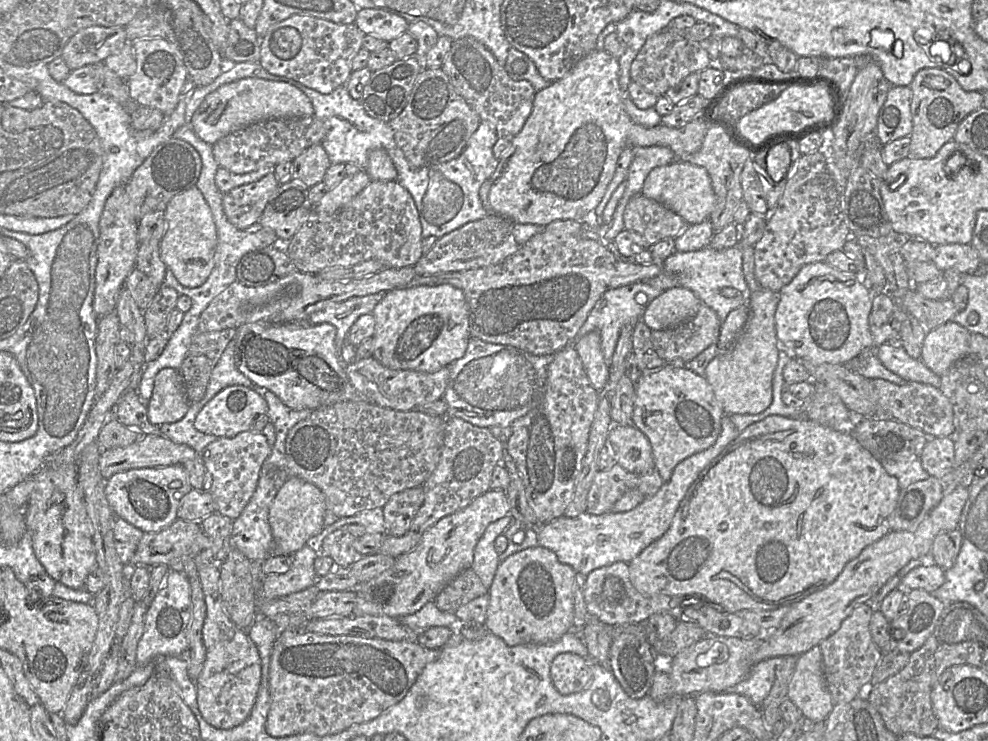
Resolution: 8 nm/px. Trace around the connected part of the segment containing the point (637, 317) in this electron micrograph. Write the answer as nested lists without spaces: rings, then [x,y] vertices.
[[[636,282],[606,291],[597,301],[584,324],[580,328],[577,338],[581,338],[592,331],[598,331],[601,336],[601,350],[604,359],[606,363],[610,365],[621,329],[625,325],[635,327],[636,324],[643,319],[647,304],[664,291],[665,290],[652,287],[648,284],[648,282]]]

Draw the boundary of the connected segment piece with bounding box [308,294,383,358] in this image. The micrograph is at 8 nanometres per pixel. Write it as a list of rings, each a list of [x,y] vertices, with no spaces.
[[[369,294],[332,303],[311,314],[308,322],[314,325],[330,323],[336,328],[335,344],[341,358],[342,347],[346,342],[351,326],[360,316],[372,313],[382,297],[383,294]]]

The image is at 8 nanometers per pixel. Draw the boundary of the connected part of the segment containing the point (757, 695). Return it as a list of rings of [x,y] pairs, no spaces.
[[[773,657],[754,664],[745,680],[724,692],[743,695],[754,705],[760,707],[773,687],[776,679],[776,668],[783,661],[784,657]]]

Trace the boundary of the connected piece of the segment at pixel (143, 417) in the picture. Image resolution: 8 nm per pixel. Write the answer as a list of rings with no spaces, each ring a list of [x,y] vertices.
[[[128,389],[114,410],[114,417],[123,425],[141,432],[143,435],[160,435],[160,428],[153,425],[147,414],[145,406],[139,397],[138,391]]]

